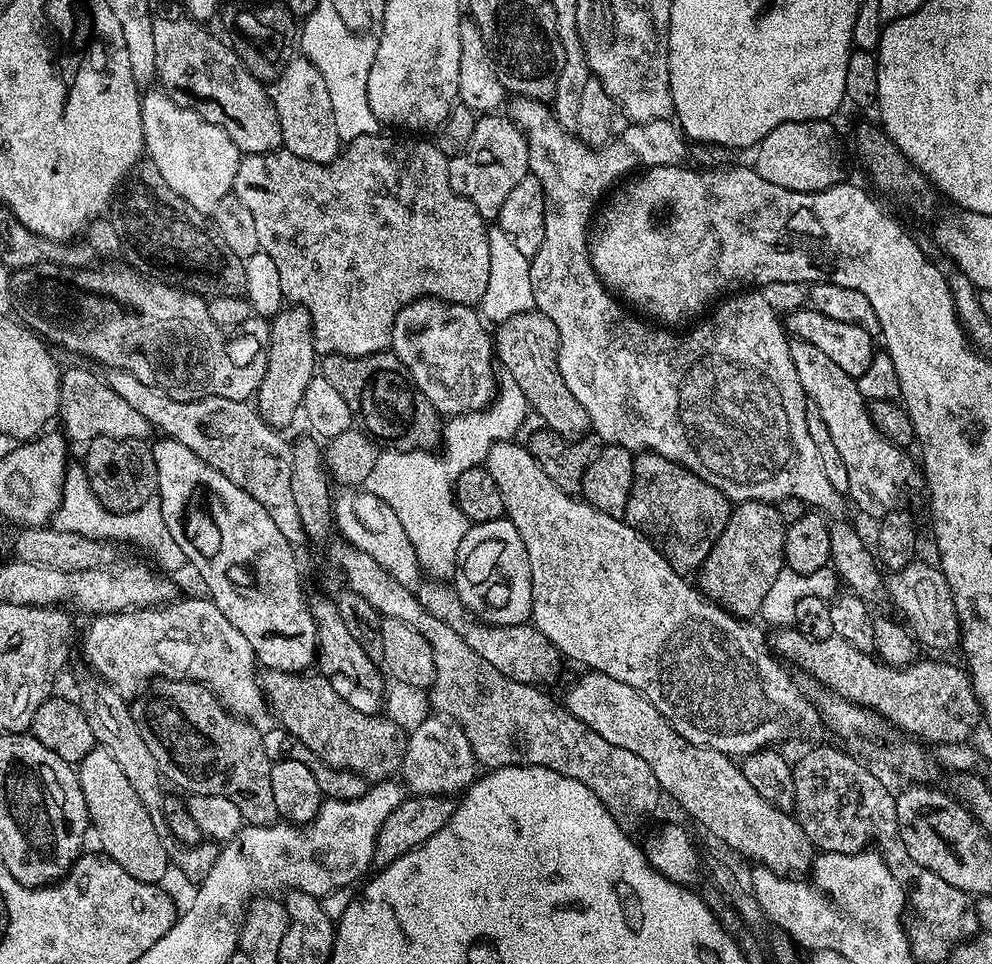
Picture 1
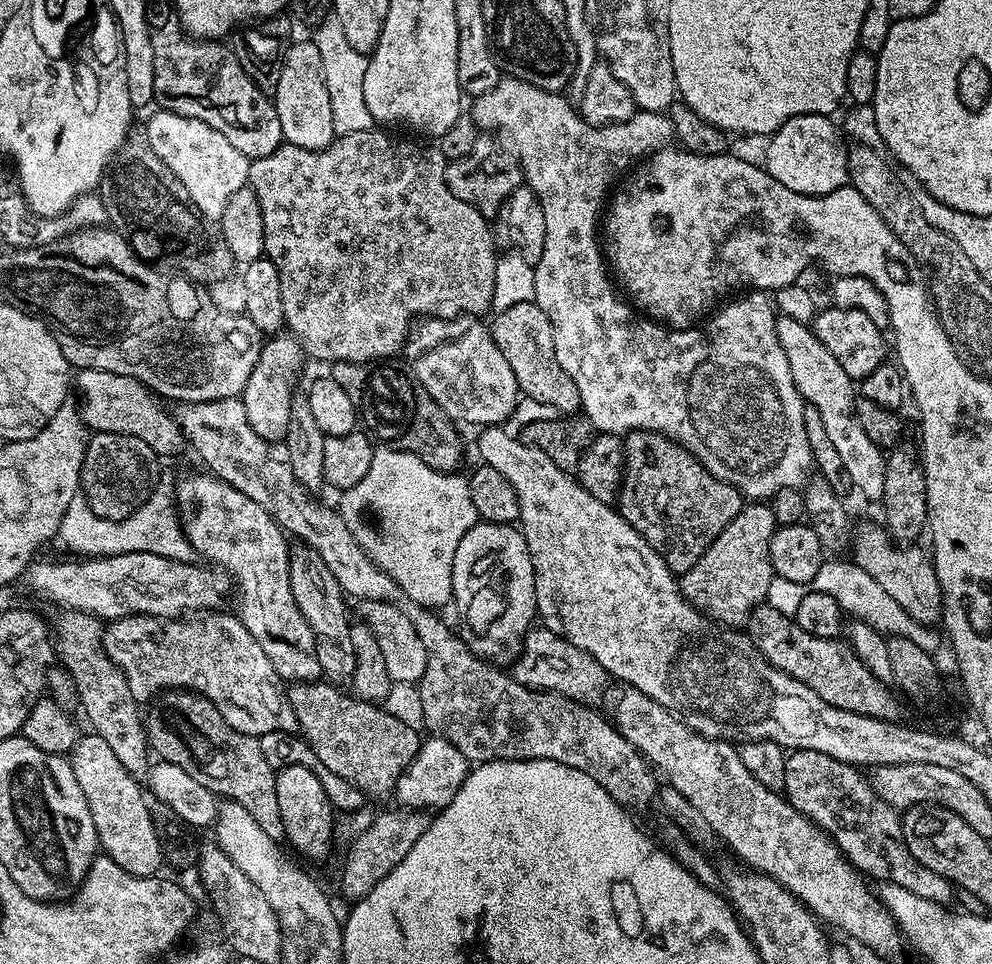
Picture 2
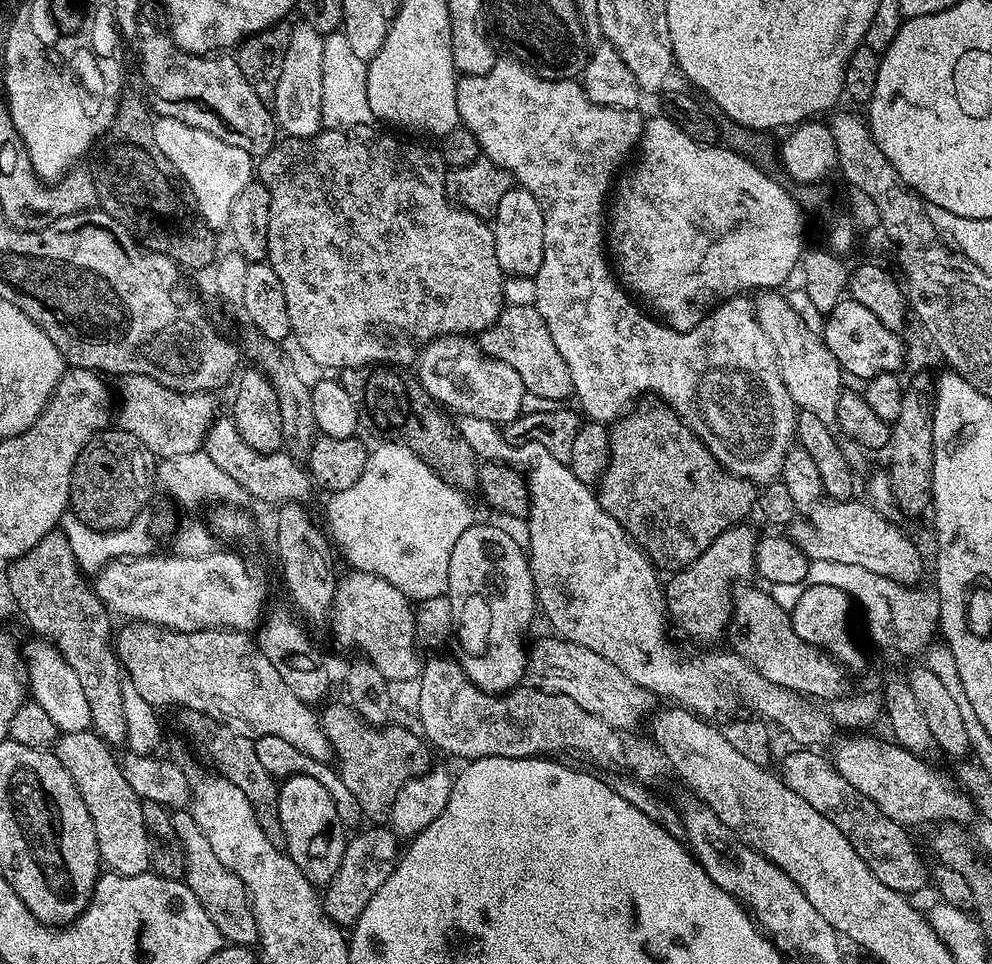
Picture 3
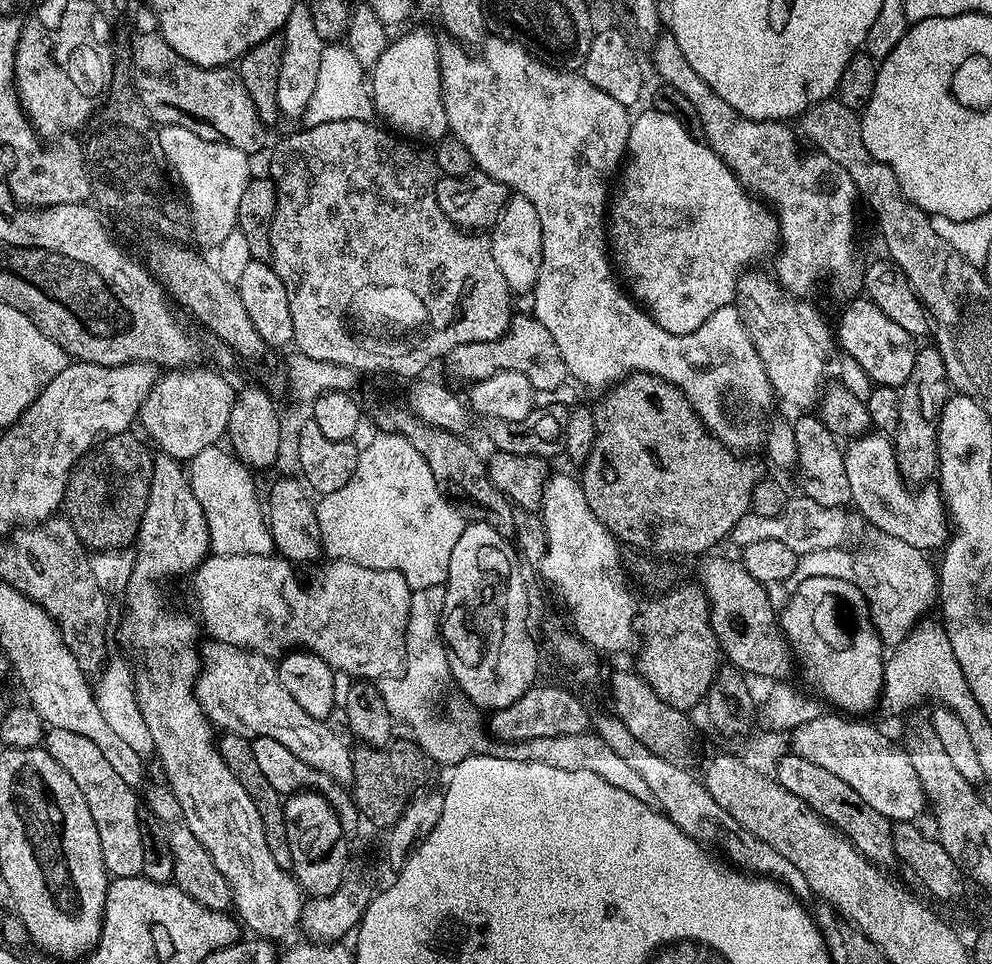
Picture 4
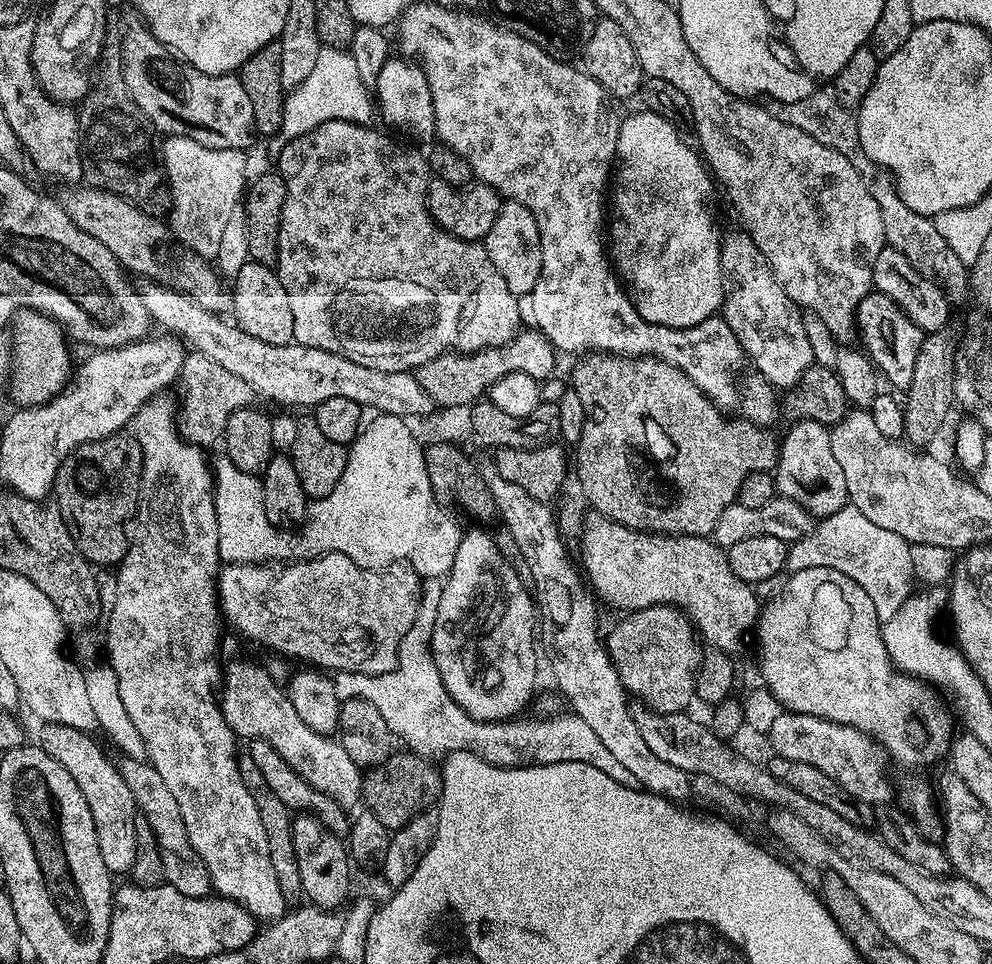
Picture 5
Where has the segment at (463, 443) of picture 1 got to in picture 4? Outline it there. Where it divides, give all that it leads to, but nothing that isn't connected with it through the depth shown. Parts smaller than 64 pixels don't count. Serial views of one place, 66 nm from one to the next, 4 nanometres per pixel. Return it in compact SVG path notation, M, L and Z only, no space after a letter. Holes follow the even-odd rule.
M380 432L368 445L363 445L350 482L342 490L320 496L315 506L320 547L325 557L354 562L370 570L394 570L414 590L447 584L450 554L454 554L454 545L462 538L466 517L442 491L434 474L430 474L426 458L399 432Z

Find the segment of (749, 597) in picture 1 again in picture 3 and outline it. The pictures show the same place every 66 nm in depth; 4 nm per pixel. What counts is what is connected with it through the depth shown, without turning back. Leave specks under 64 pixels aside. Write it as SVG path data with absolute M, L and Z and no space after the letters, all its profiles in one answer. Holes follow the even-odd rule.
M741 522L735 524L733 528L727 528L714 542L708 547L701 556L694 562L690 562L685 568L673 571L669 580L666 580L666 608L676 619L676 624L688 636L697 636L700 640L716 640L719 636L725 635L728 627L728 621L732 618L732 605L734 603L734 587L732 583L735 580L744 580L750 577L756 570L756 542L758 532L752 528L747 528L747 523Z

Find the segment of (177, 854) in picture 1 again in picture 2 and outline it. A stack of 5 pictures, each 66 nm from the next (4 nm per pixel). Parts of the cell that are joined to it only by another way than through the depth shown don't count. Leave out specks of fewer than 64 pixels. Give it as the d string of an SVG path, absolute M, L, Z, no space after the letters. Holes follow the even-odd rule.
M61 611L61 616L54 620L54 652L64 665L63 671L69 681L76 684L80 695L80 704L84 707L84 716L92 723L91 731L101 736L114 750L118 762L134 777L140 778L148 771L150 749L144 735L142 712L138 702L130 694L130 686L122 670L104 652L105 625L99 616L91 612Z

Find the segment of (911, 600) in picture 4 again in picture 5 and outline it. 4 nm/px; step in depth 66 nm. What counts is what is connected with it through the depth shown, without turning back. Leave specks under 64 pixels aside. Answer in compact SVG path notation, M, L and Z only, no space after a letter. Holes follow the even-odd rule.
M849 502L842 510L823 517L803 538L793 541L789 545L788 559L804 566L826 566L846 575L868 593L877 619L883 622L898 612L913 591L915 574L911 548L900 534L875 525Z

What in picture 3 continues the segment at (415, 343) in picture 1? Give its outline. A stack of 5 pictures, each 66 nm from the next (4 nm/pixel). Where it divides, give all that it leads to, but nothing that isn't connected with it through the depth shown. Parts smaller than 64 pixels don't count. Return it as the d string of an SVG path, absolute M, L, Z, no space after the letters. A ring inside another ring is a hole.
M440 336L421 349L416 376L421 386L441 407L460 416L486 418L486 422L505 426L525 411L526 393L518 370L506 362L486 358L468 336Z

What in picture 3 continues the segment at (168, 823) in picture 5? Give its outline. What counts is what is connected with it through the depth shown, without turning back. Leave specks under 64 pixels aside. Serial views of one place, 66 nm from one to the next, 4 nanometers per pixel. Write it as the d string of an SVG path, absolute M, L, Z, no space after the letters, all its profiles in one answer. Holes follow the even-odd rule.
M173 811L172 821L174 822L174 834L178 834L184 847L182 879L194 894L194 898L198 898L198 902L202 902L206 914L210 914L210 918L216 923L218 930L224 935L224 939L229 945L255 945L260 939L260 931L256 925L256 915L252 913L252 902L242 878L238 878L238 874L226 870L226 866L222 866L222 862L218 862L206 834L202 834L191 811Z

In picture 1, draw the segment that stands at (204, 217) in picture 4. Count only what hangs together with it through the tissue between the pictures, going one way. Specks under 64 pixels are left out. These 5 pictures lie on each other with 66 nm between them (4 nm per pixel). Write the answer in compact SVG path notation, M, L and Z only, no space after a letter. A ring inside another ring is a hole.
M162 90L152 91L145 91L140 102L147 159L155 164L166 186L190 202L194 210L215 213L218 202L232 192L232 183L242 159L240 147L226 130L214 122L206 122L202 114L178 106Z

